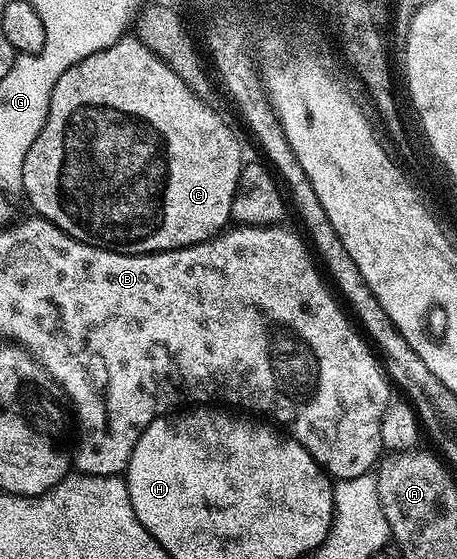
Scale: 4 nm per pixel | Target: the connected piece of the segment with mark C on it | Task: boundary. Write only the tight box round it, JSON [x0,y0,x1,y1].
[22,35,242,253]

